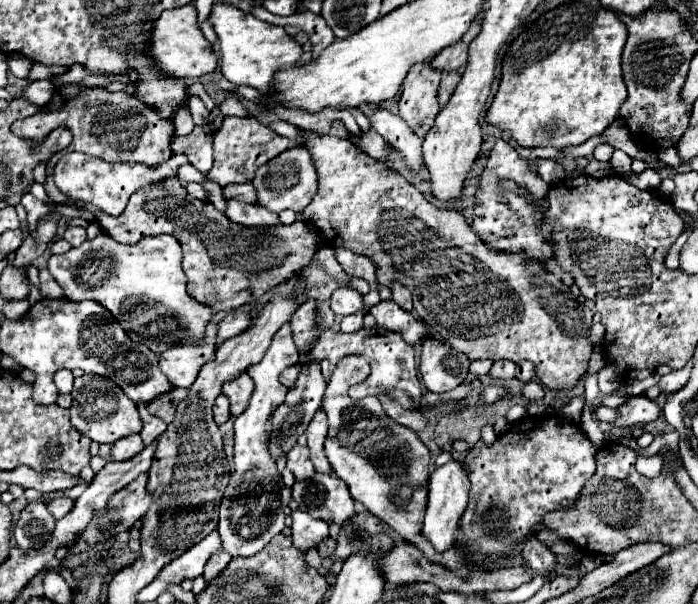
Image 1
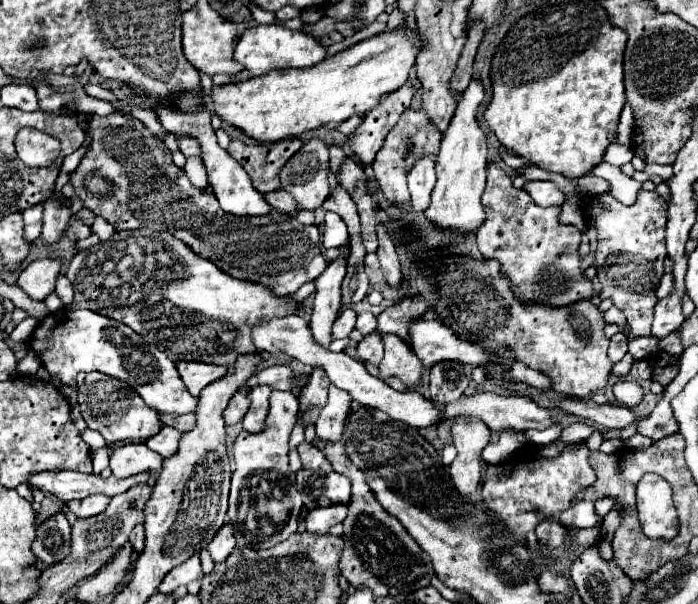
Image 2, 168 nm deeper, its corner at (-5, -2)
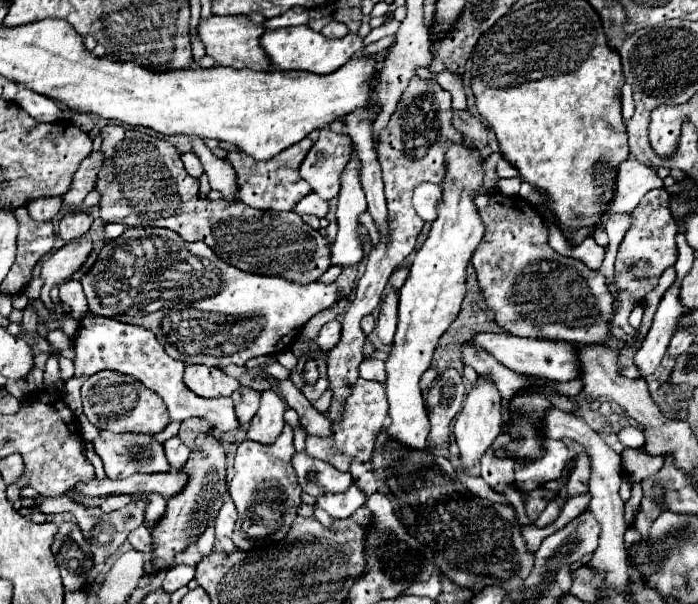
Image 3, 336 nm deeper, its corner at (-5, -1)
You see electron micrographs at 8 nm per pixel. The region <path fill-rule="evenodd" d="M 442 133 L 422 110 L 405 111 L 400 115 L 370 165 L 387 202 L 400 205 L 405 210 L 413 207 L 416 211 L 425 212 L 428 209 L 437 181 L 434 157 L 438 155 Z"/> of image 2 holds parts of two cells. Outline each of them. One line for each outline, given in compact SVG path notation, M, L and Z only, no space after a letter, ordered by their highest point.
M422 110L405 111L397 124L386 135L383 145L374 157L372 167L374 177L387 202L400 205L405 210L411 207L411 194L407 185L407 175L421 154L436 157L440 149L442 133L430 123L428 115Z
M421 154L407 175L407 185L411 194L411 207L416 211L428 209L431 192L436 184L435 159Z

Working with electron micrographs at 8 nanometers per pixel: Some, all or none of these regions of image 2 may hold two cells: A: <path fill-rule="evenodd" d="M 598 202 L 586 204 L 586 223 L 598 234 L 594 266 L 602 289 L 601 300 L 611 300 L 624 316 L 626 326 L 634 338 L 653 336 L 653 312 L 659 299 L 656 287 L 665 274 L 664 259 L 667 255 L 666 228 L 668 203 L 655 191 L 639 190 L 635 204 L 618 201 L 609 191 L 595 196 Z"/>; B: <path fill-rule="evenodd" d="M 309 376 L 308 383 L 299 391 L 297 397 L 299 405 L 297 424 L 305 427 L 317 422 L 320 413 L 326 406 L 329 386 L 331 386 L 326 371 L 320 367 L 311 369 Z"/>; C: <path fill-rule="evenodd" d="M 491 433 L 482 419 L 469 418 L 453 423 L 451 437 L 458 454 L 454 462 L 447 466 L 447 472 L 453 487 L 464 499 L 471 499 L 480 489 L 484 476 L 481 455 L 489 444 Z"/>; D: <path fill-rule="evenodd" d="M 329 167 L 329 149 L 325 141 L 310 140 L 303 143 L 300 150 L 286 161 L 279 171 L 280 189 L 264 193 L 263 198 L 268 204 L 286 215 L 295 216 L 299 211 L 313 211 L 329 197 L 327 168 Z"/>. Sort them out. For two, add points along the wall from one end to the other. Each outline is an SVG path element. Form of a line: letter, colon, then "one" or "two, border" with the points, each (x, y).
A: one
B: one
C: one
D: two, border (280, 189), (285, 190), (292, 197), (299, 210)

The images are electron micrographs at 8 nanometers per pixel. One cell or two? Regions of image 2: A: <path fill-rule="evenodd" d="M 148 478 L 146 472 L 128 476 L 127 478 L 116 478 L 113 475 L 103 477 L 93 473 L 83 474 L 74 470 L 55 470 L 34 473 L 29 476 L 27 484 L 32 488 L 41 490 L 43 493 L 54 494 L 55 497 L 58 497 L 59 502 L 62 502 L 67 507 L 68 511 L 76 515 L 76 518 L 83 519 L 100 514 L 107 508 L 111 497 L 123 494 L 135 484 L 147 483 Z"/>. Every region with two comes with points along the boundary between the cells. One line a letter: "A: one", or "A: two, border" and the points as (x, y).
A: two, border (110, 497), (94, 493), (84, 498), (72, 499), (64, 504)

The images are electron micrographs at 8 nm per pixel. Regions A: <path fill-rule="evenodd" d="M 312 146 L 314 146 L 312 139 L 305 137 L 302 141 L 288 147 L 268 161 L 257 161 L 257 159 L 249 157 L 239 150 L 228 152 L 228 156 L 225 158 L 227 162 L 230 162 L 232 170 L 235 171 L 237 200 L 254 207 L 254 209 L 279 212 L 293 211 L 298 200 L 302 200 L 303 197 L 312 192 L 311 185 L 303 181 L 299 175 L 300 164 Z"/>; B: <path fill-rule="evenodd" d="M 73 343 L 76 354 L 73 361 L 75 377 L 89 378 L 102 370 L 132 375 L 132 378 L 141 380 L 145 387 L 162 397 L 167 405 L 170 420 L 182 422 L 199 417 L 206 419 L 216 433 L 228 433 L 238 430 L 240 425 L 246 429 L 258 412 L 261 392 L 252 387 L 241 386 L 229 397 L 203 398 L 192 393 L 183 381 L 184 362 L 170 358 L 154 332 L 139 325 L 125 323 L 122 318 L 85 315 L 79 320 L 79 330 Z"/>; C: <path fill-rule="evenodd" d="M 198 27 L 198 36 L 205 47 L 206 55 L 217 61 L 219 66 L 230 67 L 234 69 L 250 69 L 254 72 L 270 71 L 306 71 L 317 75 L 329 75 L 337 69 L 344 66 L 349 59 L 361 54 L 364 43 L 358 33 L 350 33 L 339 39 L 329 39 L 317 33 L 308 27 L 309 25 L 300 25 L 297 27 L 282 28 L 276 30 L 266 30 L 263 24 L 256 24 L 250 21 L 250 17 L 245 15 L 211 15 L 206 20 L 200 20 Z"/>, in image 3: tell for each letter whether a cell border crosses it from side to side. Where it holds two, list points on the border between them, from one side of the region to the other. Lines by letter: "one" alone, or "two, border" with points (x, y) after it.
A: one
B: two, border (231, 396), (235, 415), (240, 424)
C: two, border (267, 30), (258, 38), (258, 41), (272, 68)

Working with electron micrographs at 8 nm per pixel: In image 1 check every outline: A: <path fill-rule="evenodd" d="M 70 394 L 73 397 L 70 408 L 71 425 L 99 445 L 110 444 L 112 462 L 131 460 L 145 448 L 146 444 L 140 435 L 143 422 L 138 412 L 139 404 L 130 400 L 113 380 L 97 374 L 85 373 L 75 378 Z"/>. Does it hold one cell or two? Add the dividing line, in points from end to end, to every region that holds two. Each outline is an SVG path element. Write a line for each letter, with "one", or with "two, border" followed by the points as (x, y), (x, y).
A: two, border (139, 434), (125, 435), (111, 445)

